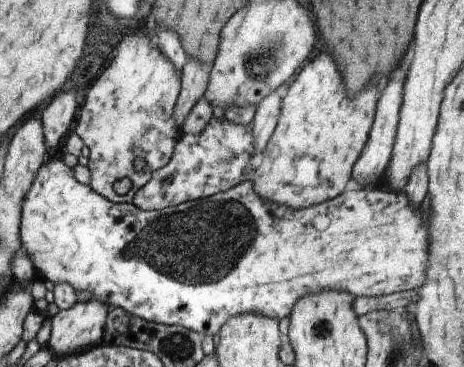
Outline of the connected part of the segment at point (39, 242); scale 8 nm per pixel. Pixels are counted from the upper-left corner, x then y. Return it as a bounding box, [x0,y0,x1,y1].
[21,159,428,336]

